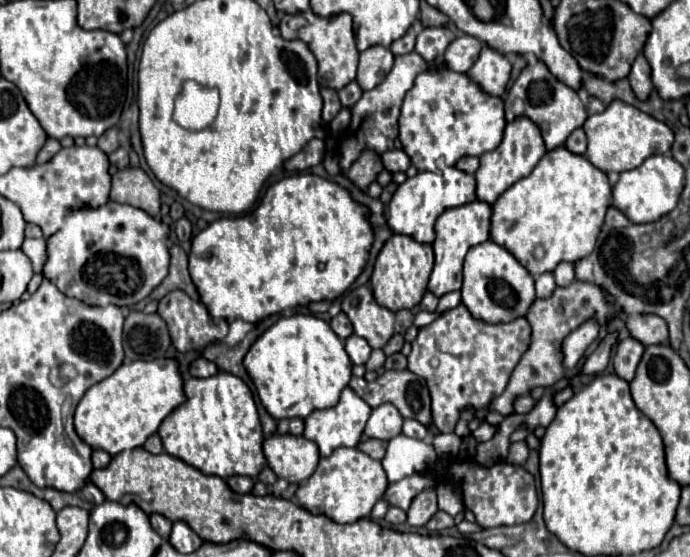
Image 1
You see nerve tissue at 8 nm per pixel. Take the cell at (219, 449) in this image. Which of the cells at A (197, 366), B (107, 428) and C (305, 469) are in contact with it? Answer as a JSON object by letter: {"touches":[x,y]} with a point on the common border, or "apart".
{"A":{"touches":[203,377]},"B":{"touches":[176,407]},"C":{"touches":[263,452]}}

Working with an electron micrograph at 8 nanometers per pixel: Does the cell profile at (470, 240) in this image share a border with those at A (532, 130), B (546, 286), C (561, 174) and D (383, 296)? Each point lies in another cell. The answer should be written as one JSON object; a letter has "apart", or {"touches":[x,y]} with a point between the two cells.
{"A":{"touches":[484,201]},"B":"apart","C":{"touches":[490,222]},"D":{"touches":[432,267]}}

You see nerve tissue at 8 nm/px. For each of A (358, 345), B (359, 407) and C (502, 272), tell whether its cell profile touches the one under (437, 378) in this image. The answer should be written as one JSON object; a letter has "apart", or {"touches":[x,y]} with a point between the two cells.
{"A":"apart","B":"apart","C":{"touches":[485,322]}}

